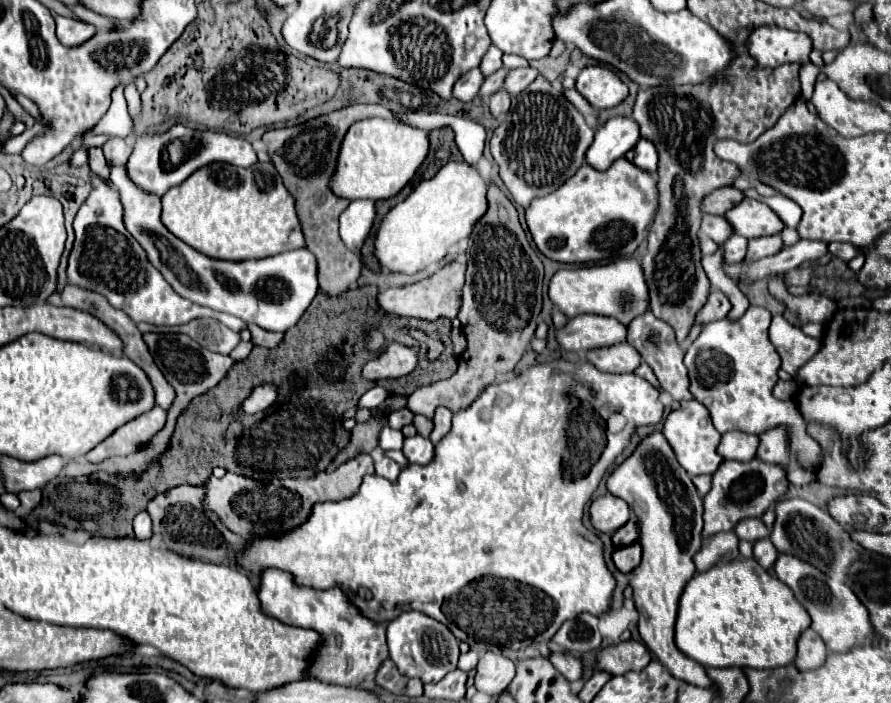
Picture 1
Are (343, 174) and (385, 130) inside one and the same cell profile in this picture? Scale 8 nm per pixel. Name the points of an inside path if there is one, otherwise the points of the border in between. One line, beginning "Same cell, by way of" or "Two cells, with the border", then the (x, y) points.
Same cell, by way of (347, 173), (357, 150)

